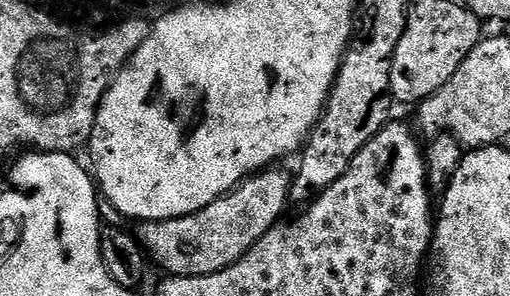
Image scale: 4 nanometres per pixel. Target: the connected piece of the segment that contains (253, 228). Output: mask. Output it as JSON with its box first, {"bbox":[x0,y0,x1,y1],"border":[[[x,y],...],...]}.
{"bbox":[158,167,291,277],"border":[[[282,167],[263,169],[261,173],[247,177],[229,195],[212,202],[208,207],[192,215],[179,217],[177,221],[161,222],[162,238],[158,241],[158,253],[170,261],[178,253],[179,277],[212,275],[232,267],[259,239],[283,220],[282,212],[291,204],[291,174]]]}

